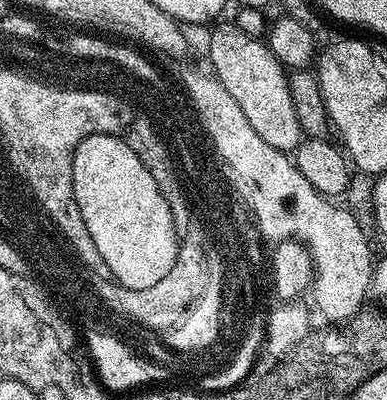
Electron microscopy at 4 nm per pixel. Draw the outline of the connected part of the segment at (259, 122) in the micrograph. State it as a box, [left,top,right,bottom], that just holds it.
[208,21,304,153]

